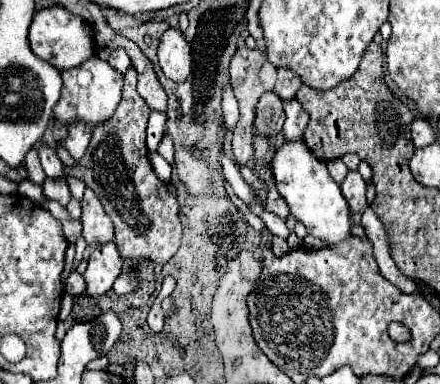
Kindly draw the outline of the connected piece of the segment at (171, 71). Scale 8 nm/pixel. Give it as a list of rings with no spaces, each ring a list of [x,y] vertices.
[[[167,29],[157,47],[159,67],[171,81],[185,81],[191,73],[191,47],[179,29]]]

